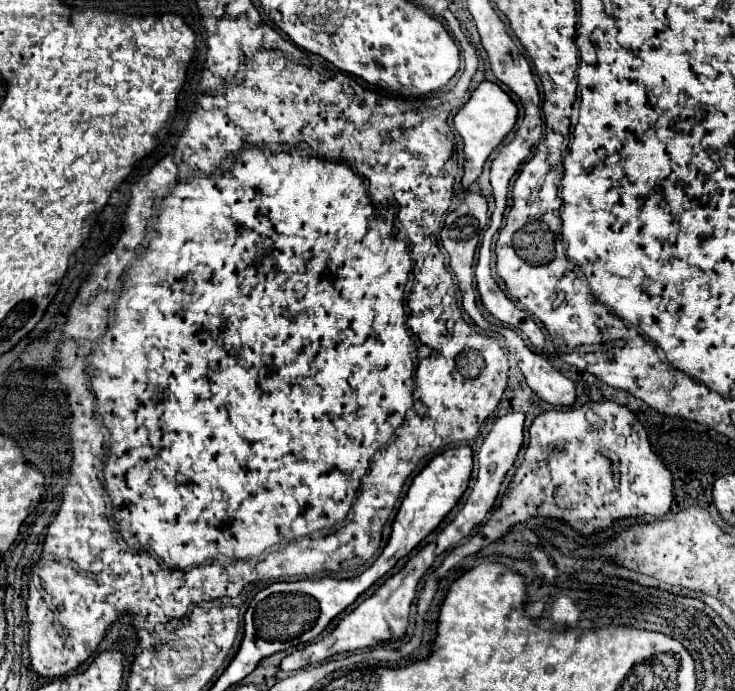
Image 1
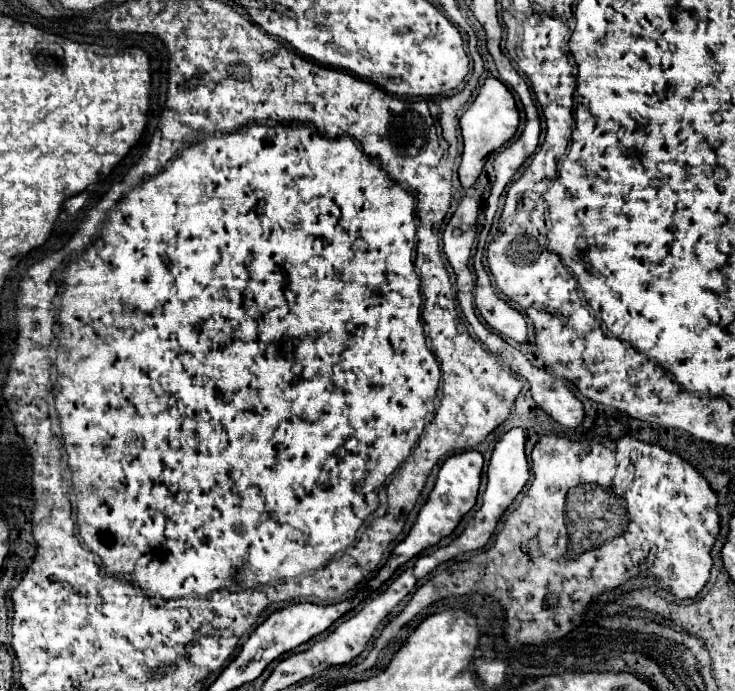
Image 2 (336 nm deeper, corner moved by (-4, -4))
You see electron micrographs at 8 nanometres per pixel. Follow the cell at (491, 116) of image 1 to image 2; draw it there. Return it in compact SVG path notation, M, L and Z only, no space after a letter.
M488 76L486 82L480 86L476 100L470 104L470 108L460 118L464 150L462 150L462 162L460 162L458 174L460 174L460 184L464 188L470 188L476 182L476 178L482 172L484 158L490 152L504 146L516 134L518 120L520 120L520 116L518 116L516 102L514 102L514 96L510 94L510 90L498 78Z

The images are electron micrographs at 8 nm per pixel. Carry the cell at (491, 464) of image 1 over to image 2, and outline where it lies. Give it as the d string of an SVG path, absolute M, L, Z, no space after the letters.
M512 428L494 446L494 452L492 452L492 458L490 458L490 466L488 466L488 486L486 486L486 492L484 492L484 504L482 504L482 508L474 514L474 518L468 522L466 530L456 540L452 540L444 548L436 548L430 554L418 556L416 564L414 564L414 576L420 580L420 578L428 576L438 564L448 562L448 560L456 558L458 554L472 552L472 550L478 550L478 548L486 546L488 540L490 540L490 536L496 530L498 520L502 518L502 514L506 512L506 508L516 500L516 496L522 492L524 484L528 482L528 476L530 474L528 474L528 460L526 460L526 454L524 454L524 432L520 428Z

